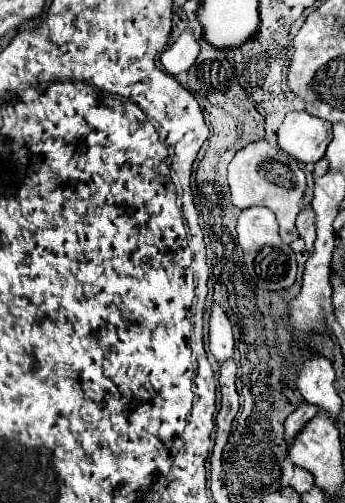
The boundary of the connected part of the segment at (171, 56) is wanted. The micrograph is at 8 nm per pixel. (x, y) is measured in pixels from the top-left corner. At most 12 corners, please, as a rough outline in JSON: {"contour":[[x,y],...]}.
{"contour":[[186,29],[160,61],[170,75],[184,73],[198,57],[196,39]]}

